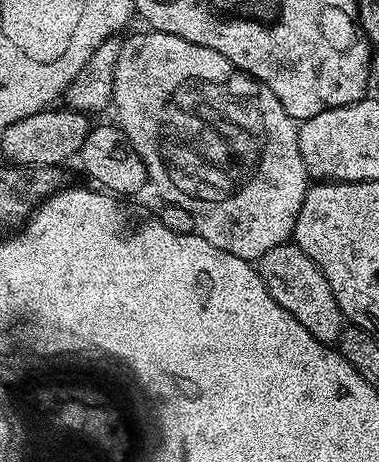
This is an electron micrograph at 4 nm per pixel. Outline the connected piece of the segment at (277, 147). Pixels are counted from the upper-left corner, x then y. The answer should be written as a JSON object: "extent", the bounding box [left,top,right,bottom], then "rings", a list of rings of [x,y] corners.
{"extent":[112,30,310,262],"rings":[[[143,30],[137,36],[125,39],[120,45],[118,64],[114,66],[114,90],[112,91],[113,107],[116,108],[115,123],[124,131],[126,138],[138,150],[138,158],[148,171],[151,187],[160,191],[161,201],[164,204],[182,206],[194,218],[195,233],[206,238],[210,246],[218,246],[218,250],[226,250],[226,254],[234,254],[234,258],[242,258],[249,262],[259,262],[266,250],[274,250],[274,246],[287,244],[293,239],[292,231],[298,222],[298,210],[302,210],[304,196],[310,187],[310,177],[306,166],[302,162],[302,154],[298,150],[298,134],[300,133],[297,121],[274,98],[274,90],[270,90],[262,82],[245,72],[235,68],[230,61],[222,58],[218,50],[210,50],[206,46],[198,46],[194,42],[186,42],[186,38],[178,38],[174,34]]]}

